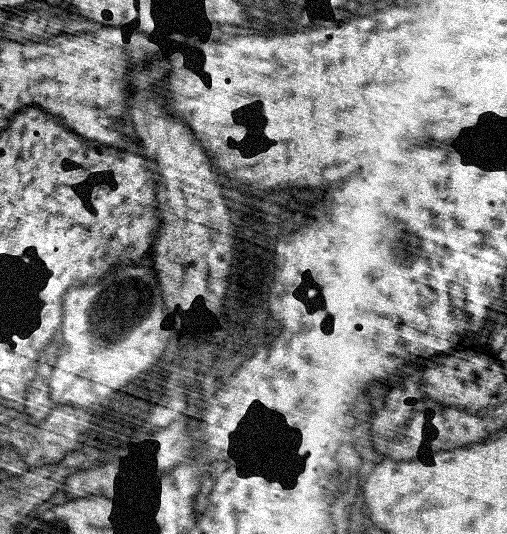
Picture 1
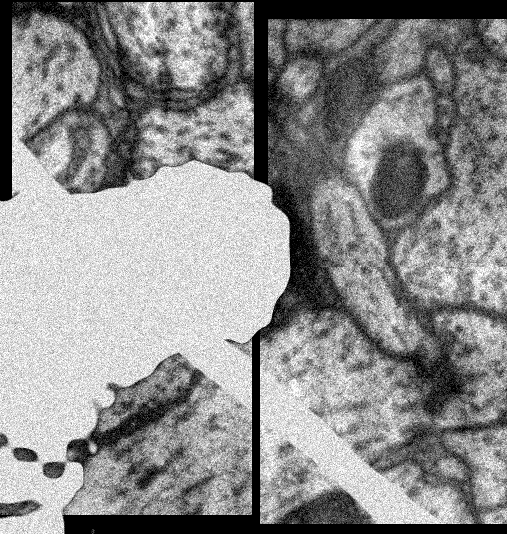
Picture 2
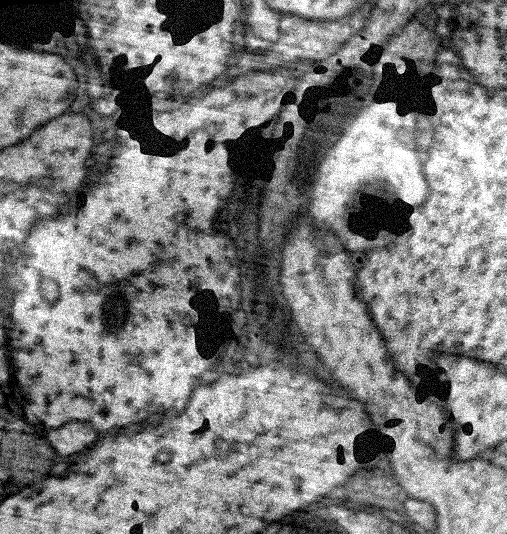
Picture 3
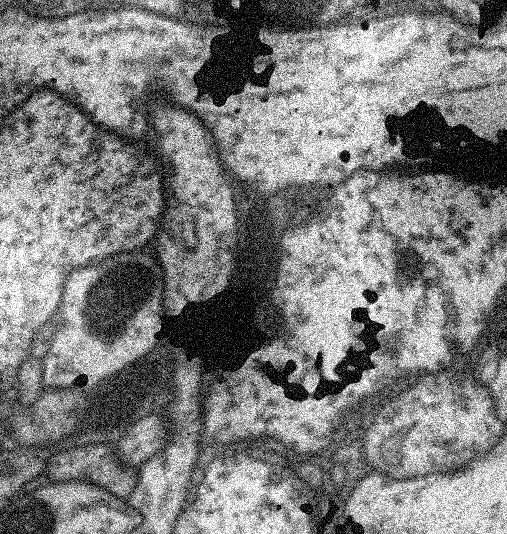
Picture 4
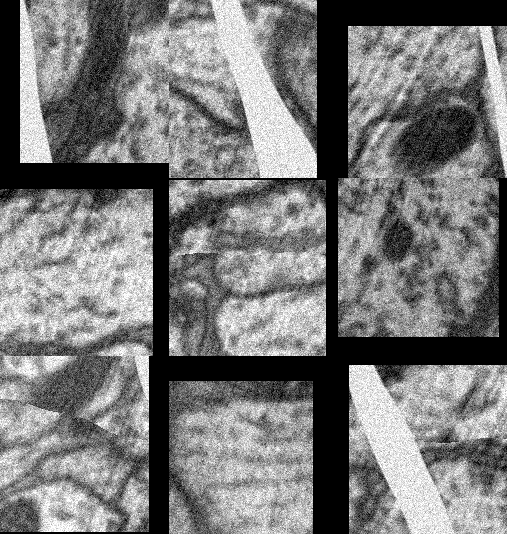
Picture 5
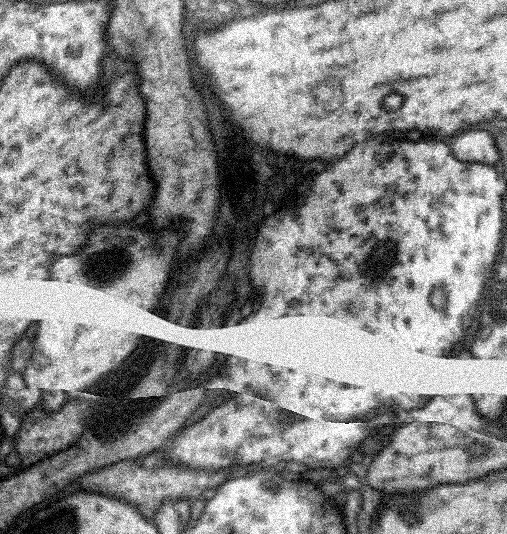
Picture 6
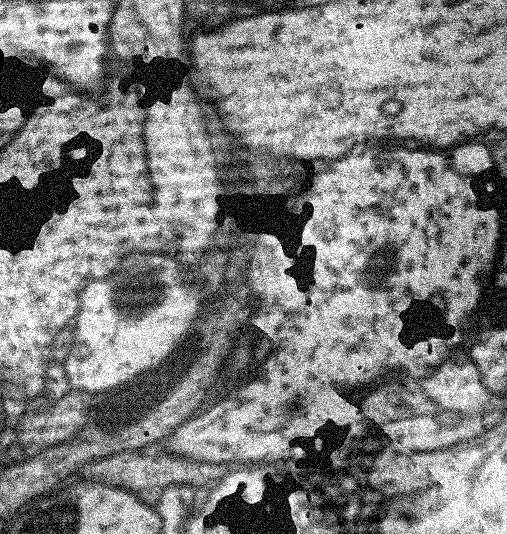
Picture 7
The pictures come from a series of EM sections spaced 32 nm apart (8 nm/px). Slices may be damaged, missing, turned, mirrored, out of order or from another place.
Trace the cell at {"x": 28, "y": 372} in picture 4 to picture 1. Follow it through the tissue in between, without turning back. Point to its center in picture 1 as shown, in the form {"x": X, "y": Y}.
{"x": 39, "y": 405}

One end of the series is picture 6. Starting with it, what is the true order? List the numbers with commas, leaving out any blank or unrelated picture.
6, 7, 3, 5, 1, 2, 4

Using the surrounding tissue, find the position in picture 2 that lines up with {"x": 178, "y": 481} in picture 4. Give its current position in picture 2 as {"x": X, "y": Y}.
{"x": 247, "y": 39}

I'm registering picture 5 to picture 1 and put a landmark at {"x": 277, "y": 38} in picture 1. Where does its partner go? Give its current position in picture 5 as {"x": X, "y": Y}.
{"x": 266, "y": 403}

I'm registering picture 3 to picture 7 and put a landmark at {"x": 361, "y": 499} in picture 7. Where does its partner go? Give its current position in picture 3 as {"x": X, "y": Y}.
{"x": 89, "y": 98}

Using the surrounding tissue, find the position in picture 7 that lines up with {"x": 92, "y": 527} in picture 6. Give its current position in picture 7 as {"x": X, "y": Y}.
{"x": 94, "y": 516}

